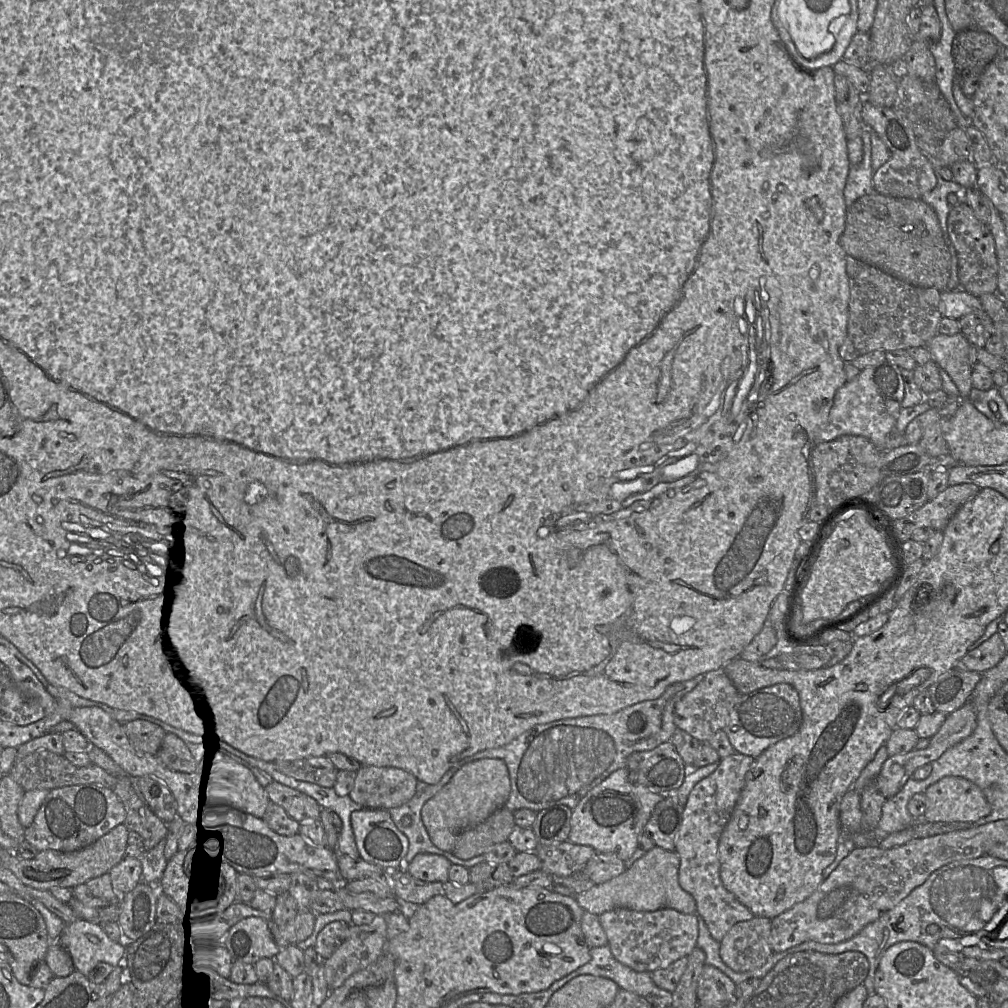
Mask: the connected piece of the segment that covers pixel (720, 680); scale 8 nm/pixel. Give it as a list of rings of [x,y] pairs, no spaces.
[[[724,668],[710,671],[705,674],[700,684],[676,703],[674,723],[678,729],[685,731],[702,743],[707,743],[716,732],[723,730],[727,725],[730,712],[739,695]]]

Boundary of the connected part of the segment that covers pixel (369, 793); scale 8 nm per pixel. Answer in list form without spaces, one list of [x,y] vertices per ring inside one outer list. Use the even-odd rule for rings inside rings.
[[[361,765],[349,797],[367,809],[392,809],[409,801],[418,780],[401,768]]]

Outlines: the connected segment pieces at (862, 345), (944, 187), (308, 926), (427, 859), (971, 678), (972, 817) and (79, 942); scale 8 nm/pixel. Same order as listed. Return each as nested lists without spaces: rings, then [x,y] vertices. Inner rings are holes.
[[[848,255],[846,273],[850,297],[847,337],[839,348],[843,361],[851,362],[874,350],[888,352],[926,347],[937,334],[937,326],[943,317],[940,290],[912,286]]]
[[[935,169],[935,175],[937,178],[935,188],[924,194],[921,199],[934,210],[939,221],[943,239],[949,239],[947,217],[951,207],[947,203],[947,196],[950,193],[961,194],[964,189],[954,181],[943,180],[939,176],[937,169]]]
[[[312,911],[298,912],[293,920],[283,926],[270,925],[275,943],[280,949],[299,945],[313,932],[316,914]]]
[[[429,853],[417,854],[404,869],[414,878],[426,882],[449,881],[451,862],[443,856]]]
[[[958,668],[942,674],[927,690],[936,711],[950,714],[969,701],[981,673]]]
[[[945,776],[928,786],[924,794],[926,810],[922,819],[926,822],[969,822],[977,825],[977,821],[991,811],[982,790],[963,777]]]
[[[79,919],[65,925],[59,937],[59,944],[69,953],[75,970],[94,984],[104,982],[110,973],[122,964],[127,945],[110,940],[100,924]]]

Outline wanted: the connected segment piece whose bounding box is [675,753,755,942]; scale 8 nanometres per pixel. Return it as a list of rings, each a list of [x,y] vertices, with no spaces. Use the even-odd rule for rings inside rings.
[[[734,753],[721,758],[717,769],[709,776],[699,781],[689,794],[684,806],[682,824],[676,836],[675,852],[680,859],[678,881],[679,885],[688,892],[696,902],[696,914],[700,916],[711,936],[721,942],[727,932],[737,923],[748,921],[755,916],[731,892],[729,892],[720,877],[719,840],[727,825],[736,802],[745,784],[745,776],[754,762],[754,758],[740,753]]]

